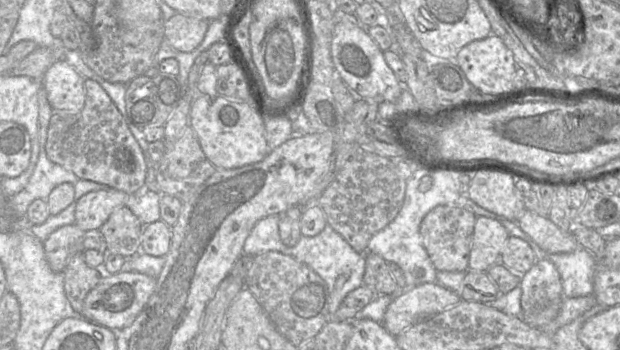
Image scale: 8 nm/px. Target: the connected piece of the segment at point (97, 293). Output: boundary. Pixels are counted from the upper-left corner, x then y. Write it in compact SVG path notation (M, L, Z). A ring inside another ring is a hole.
M120 271L115 275L103 277L87 294L81 314L74 312L70 306L67 317L82 316L98 325L119 331L134 322L148 302L155 285L156 278L133 271Z

